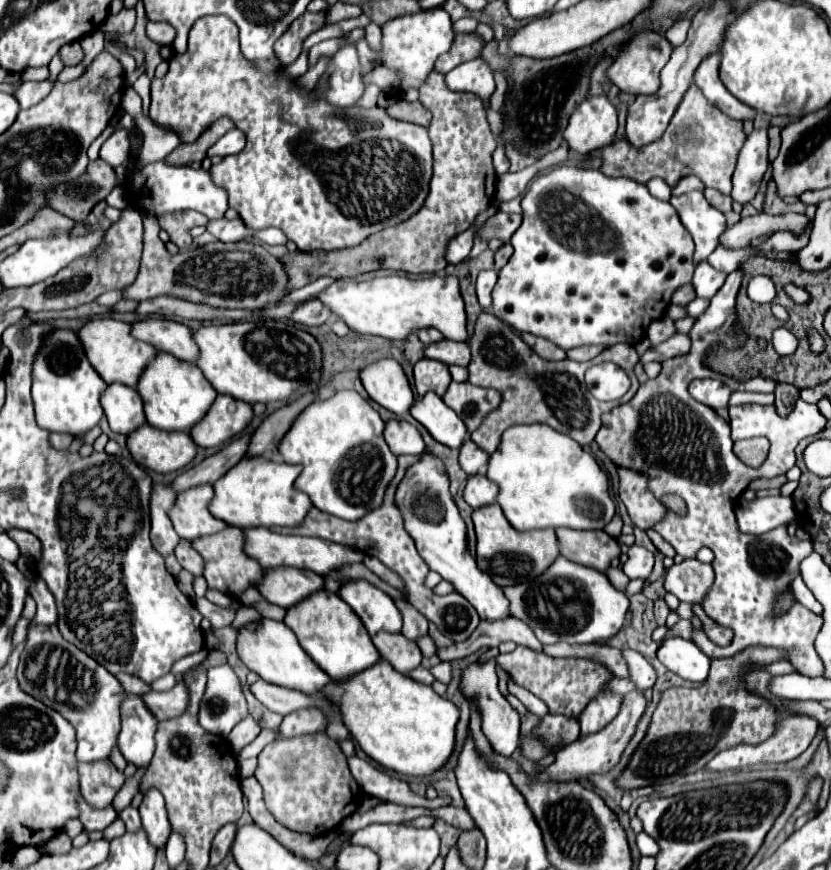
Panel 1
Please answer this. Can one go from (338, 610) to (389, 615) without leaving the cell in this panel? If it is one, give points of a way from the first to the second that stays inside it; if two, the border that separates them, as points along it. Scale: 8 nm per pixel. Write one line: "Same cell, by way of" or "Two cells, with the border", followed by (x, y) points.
Two cells, with the border (338, 594), (360, 618), (360, 621), (364, 624), (372, 638)

